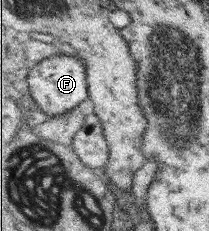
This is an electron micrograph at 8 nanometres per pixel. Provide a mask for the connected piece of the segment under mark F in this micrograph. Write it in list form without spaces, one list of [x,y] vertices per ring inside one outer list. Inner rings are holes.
[[[60,54],[36,60],[20,93],[25,102],[39,106],[50,117],[65,114],[90,98],[86,64],[79,58]]]

